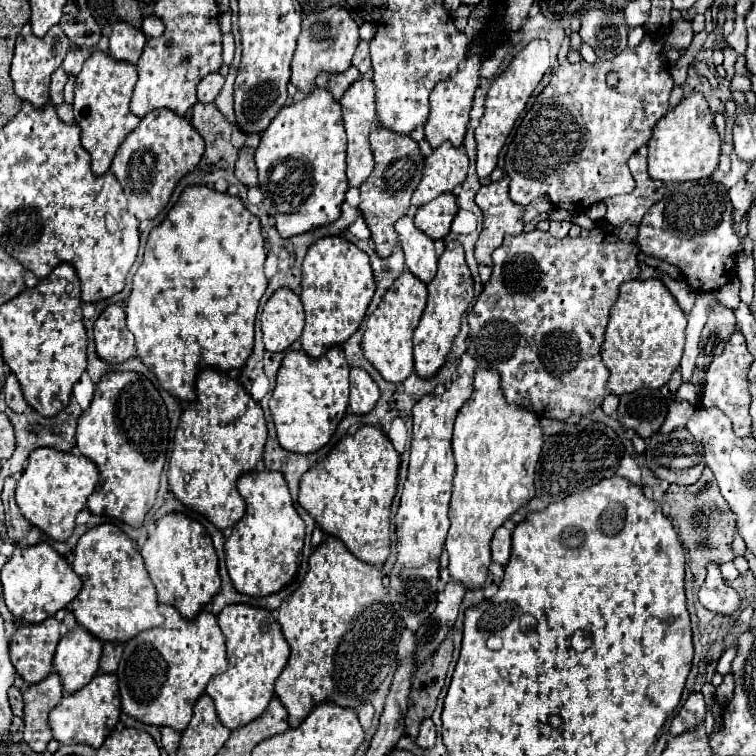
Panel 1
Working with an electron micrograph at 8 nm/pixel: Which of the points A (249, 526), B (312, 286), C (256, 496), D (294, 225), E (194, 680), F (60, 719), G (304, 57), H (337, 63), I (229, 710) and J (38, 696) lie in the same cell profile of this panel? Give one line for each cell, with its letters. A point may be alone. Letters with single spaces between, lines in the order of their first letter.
A C
B
D
E
F
G H
I
J

